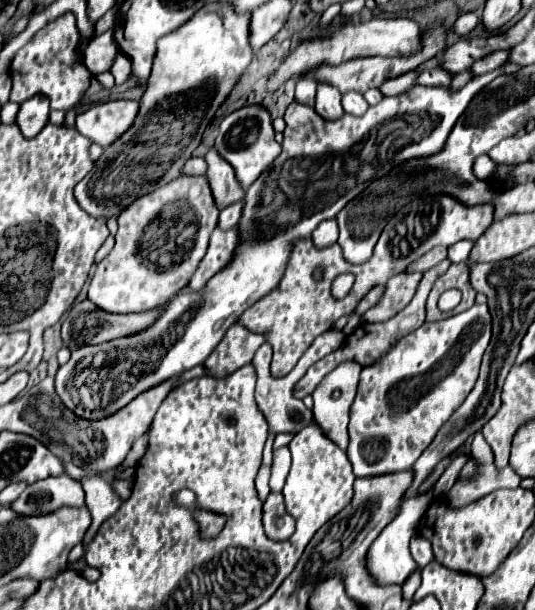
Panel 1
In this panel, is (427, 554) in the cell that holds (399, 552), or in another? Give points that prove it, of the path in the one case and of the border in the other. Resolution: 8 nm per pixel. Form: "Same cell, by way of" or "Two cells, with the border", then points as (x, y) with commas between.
Two cells, with the border (418, 533), (410, 540), (410, 552), (413, 556), (413, 559), (419, 564), (420, 570)

